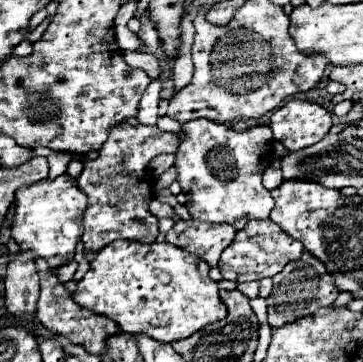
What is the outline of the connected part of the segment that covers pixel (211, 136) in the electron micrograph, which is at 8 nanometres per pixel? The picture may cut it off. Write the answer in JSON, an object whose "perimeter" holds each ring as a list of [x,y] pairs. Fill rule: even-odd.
{"perimeter":[[[197,118],[181,124],[181,132],[183,140],[175,152],[175,168],[187,196],[187,210],[195,220],[227,222],[241,230],[249,220],[269,218],[273,198],[261,184],[261,174],[269,166],[269,142],[273,142],[269,126],[259,124],[237,134],[229,124]]]}

